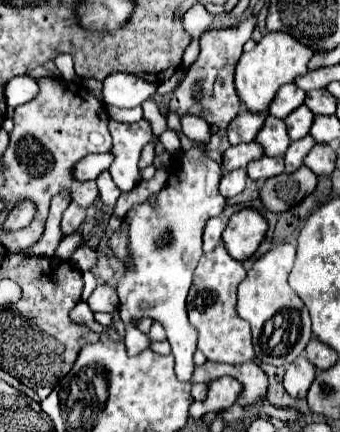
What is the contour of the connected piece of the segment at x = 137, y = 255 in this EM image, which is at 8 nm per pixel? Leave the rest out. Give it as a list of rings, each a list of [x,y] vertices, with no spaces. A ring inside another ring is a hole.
[[[203,148],[179,152],[177,160],[183,164],[177,164],[171,170],[165,188],[157,194],[157,206],[145,202],[127,214],[133,268],[127,270],[121,278],[117,296],[119,314],[127,326],[131,320],[139,320],[143,316],[163,324],[175,356],[175,374],[181,382],[189,382],[195,368],[193,354],[197,350],[197,330],[187,318],[185,298],[193,282],[195,266],[203,254],[203,224],[211,216],[219,216],[223,212],[225,198],[217,190],[221,180],[221,166],[209,160]]]

